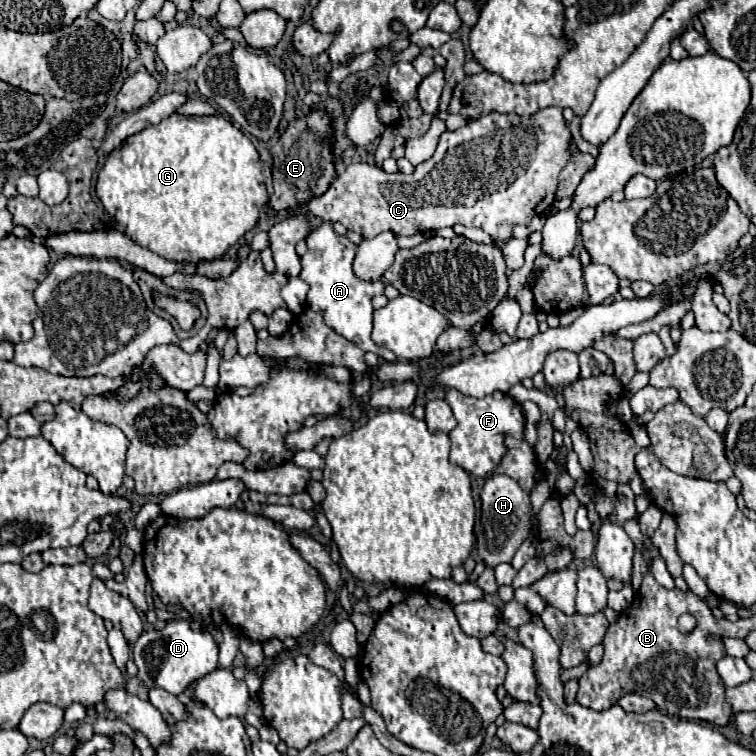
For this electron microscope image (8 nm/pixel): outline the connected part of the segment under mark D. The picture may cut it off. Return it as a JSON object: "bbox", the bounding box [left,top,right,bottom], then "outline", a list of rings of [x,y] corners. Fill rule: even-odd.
{"bbox":[132,621,218,695],"outline":[[[170,621],[160,631],[144,631],[132,649],[138,667],[138,679],[148,687],[160,687],[172,695],[180,695],[196,679],[208,675],[218,665],[218,645],[210,633],[196,633],[188,621]]]}

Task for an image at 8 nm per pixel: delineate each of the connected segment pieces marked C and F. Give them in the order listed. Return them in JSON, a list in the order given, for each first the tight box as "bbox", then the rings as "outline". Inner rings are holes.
[{"bbox":[306,107,570,247],"outline":[[[546,107],[534,115],[490,113],[456,131],[444,131],[434,155],[416,165],[412,175],[404,175],[400,171],[390,175],[382,167],[370,163],[346,167],[322,197],[316,197],[306,205],[306,211],[324,221],[338,221],[348,231],[360,233],[364,239],[372,239],[384,231],[410,237],[460,223],[464,227],[486,231],[494,239],[496,247],[504,247],[512,239],[512,229],[516,225],[528,225],[534,215],[542,215],[554,203],[558,175],[568,163],[568,143],[570,129],[560,107]]]},{"bbox":[446,389,524,477],"outline":[[[448,389],[446,401],[452,407],[454,417],[458,421],[456,429],[450,431],[450,441],[452,441],[450,463],[462,467],[464,471],[476,477],[490,477],[508,451],[504,439],[508,435],[516,439],[524,439],[524,413],[520,403],[516,403],[510,395],[500,391],[476,399],[460,393],[458,389]]]}]

